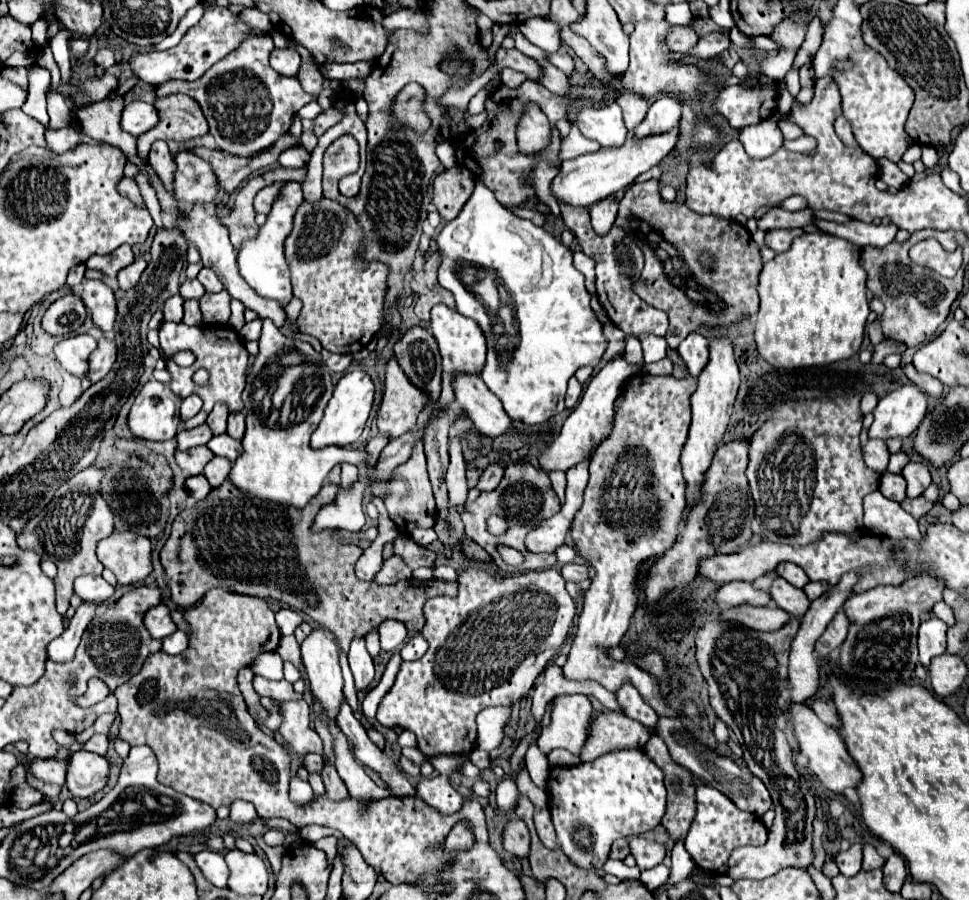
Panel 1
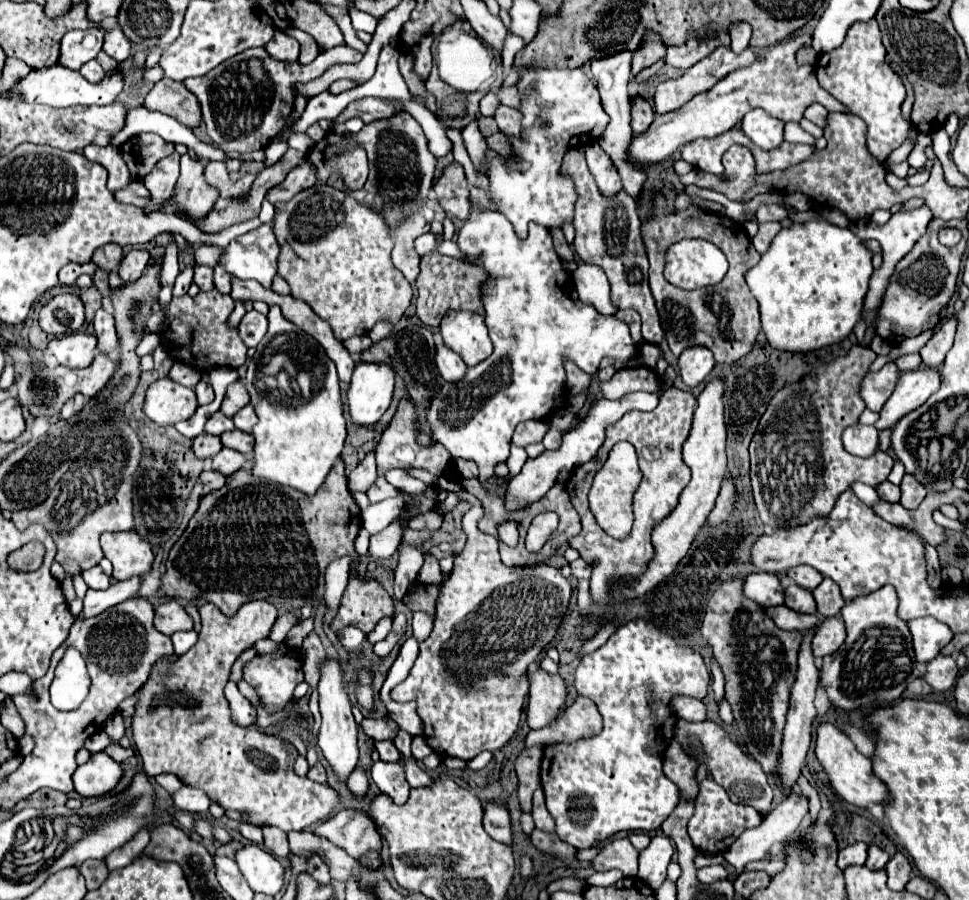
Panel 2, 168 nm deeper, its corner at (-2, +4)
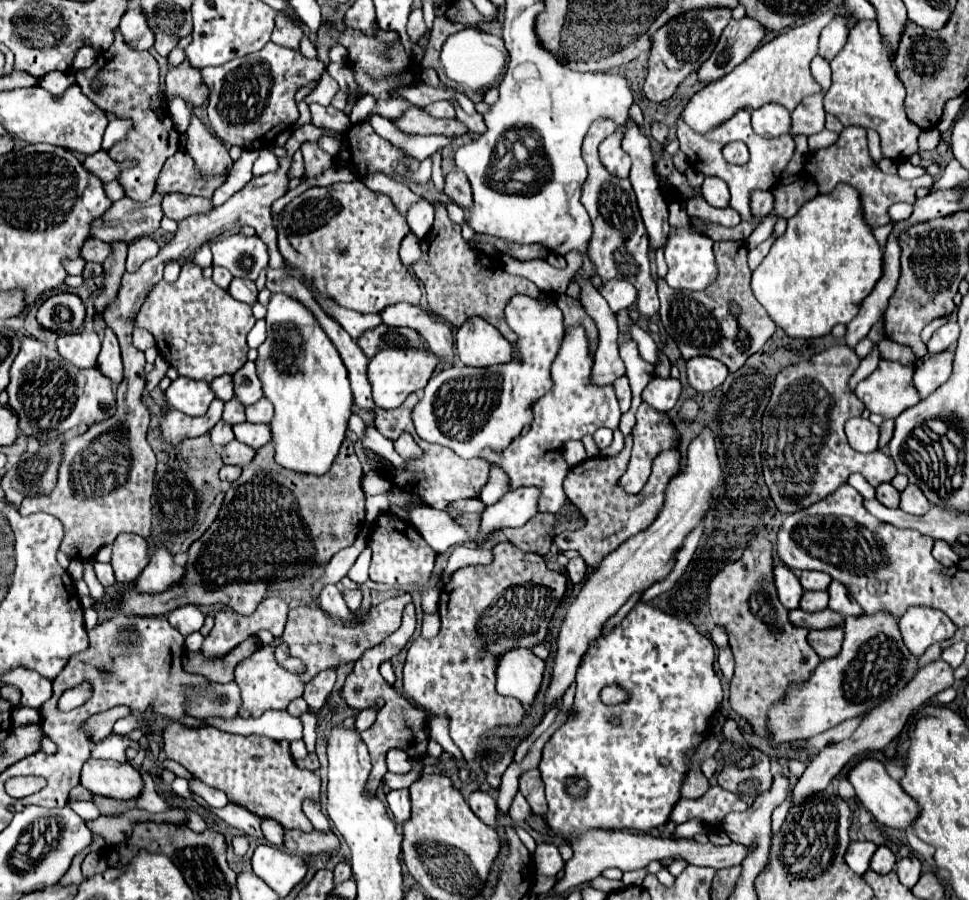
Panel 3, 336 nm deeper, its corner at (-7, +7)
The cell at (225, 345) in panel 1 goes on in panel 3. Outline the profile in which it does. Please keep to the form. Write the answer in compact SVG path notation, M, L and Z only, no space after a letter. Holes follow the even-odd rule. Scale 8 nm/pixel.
M215 399L203 417L189 417L180 411L167 407L167 415L161 423L163 439L171 445L177 445L181 439L205 435L211 431L211 427L215 427L217 421L221 421L221 413L223 413L221 399Z

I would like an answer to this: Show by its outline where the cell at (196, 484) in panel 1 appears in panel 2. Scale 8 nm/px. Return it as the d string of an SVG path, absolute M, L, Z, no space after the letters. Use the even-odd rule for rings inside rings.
M206 470L206 472L202 472L202 478L200 478L200 480L202 480L202 484L208 486L210 490L218 490L218 488L224 486L226 476L220 474L220 472L216 472L216 470Z

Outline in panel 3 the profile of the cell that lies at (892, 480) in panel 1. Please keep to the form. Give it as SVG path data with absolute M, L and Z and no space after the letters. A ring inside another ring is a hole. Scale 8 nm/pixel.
M883 483L877 487L877 499L887 507L899 507L899 491L891 483Z

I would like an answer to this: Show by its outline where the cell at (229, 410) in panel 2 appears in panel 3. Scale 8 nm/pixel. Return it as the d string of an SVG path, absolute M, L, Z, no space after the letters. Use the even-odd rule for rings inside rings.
M247 361L235 375L233 375L233 387L235 387L235 397L243 405L253 405L263 397L261 383L255 373L255 363Z

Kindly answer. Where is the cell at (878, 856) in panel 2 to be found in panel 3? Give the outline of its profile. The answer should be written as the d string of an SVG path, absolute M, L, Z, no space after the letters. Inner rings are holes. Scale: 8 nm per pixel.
M881 845L875 851L873 859L871 859L871 869L877 871L877 873L889 873L893 867L895 867L895 855L893 855L893 851L889 847Z

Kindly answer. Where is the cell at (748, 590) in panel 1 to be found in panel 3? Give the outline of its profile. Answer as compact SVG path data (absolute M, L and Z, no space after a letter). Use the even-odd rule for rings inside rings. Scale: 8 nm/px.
M779 565L779 567L773 567L773 579L775 579L777 595L779 595L779 601L783 603L783 607L797 609L799 599L803 595L803 587L801 587L797 575L789 567Z

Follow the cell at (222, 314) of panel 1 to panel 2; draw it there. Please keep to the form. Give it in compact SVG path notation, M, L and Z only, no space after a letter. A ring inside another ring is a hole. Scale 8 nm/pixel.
M200 290L196 296L184 294L180 298L172 298L172 302L166 304L164 308L156 298L152 312L160 312L160 310L164 314L164 324L160 334L162 344L176 362L188 364L198 372L208 372L212 368L222 368L222 366L238 370L246 362L248 348L240 340L238 328L228 326L228 318L234 310L232 296L224 296L218 290L210 290L210 292Z

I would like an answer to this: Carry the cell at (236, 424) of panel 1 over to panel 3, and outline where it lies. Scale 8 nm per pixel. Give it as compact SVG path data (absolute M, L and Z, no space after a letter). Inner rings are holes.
M263 397L255 405L249 405L245 409L245 415L249 423L269 423L273 417L273 405Z

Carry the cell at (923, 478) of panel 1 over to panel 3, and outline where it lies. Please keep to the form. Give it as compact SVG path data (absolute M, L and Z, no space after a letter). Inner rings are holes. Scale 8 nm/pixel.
M907 485L907 489L901 493L901 505L899 505L905 513L911 515L923 515L931 509L929 499L919 491L919 487L915 485Z

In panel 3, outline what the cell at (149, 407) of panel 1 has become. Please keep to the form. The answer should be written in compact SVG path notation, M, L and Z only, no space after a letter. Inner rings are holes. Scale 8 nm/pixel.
M177 377L165 391L167 405L189 417L203 415L213 399L215 395L209 389L209 383L193 381L189 377Z

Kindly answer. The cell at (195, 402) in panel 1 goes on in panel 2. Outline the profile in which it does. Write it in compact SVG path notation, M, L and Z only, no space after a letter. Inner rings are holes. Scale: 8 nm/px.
M200 380L196 386L196 396L198 396L198 404L210 404L214 400L214 390L208 382Z

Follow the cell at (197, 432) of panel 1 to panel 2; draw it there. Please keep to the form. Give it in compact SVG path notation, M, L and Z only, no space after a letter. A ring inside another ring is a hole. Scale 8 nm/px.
M216 412L208 422L206 422L206 432L208 434L222 434L222 432L226 432L226 430L234 430L234 422L232 422L232 418L228 418L228 416L224 416L222 412Z

